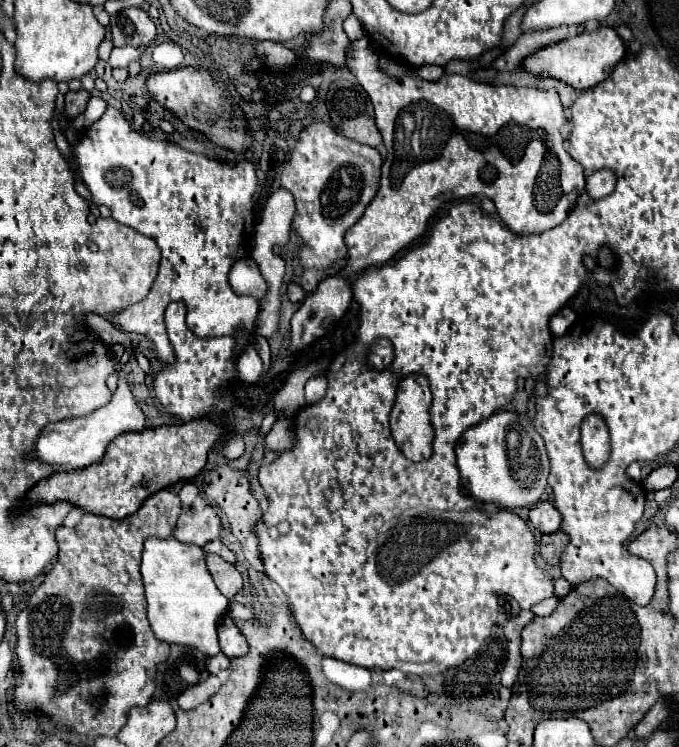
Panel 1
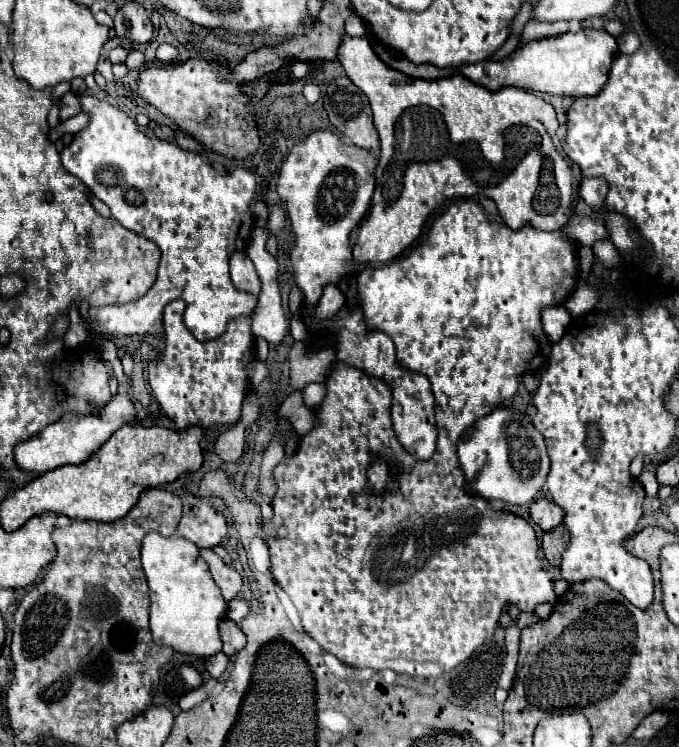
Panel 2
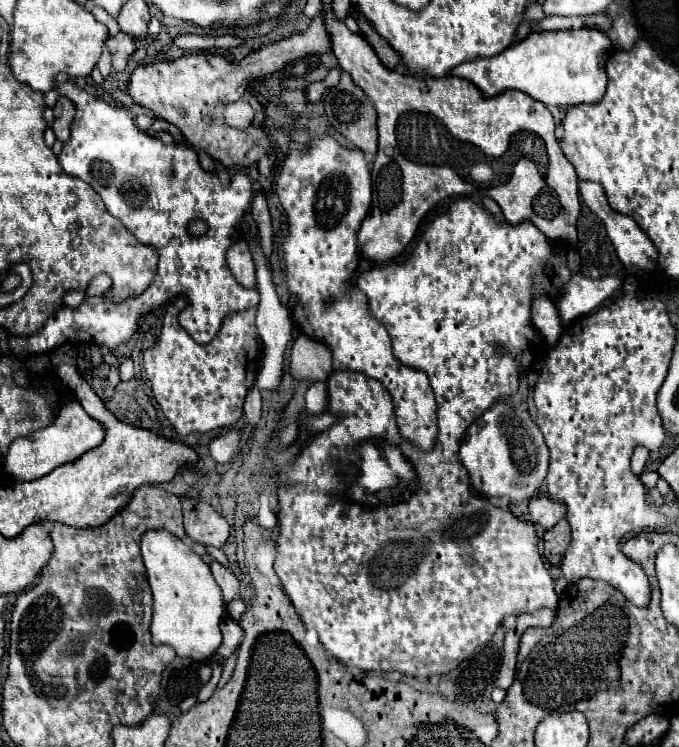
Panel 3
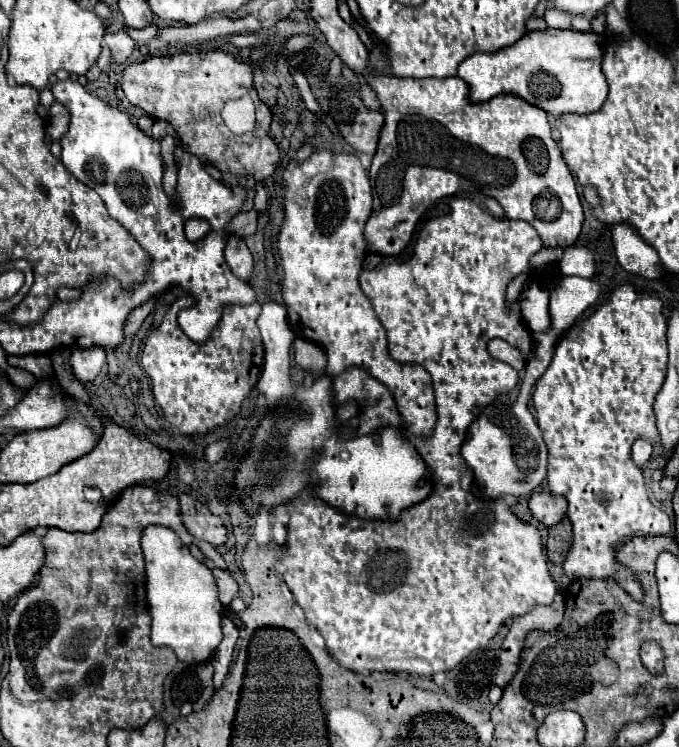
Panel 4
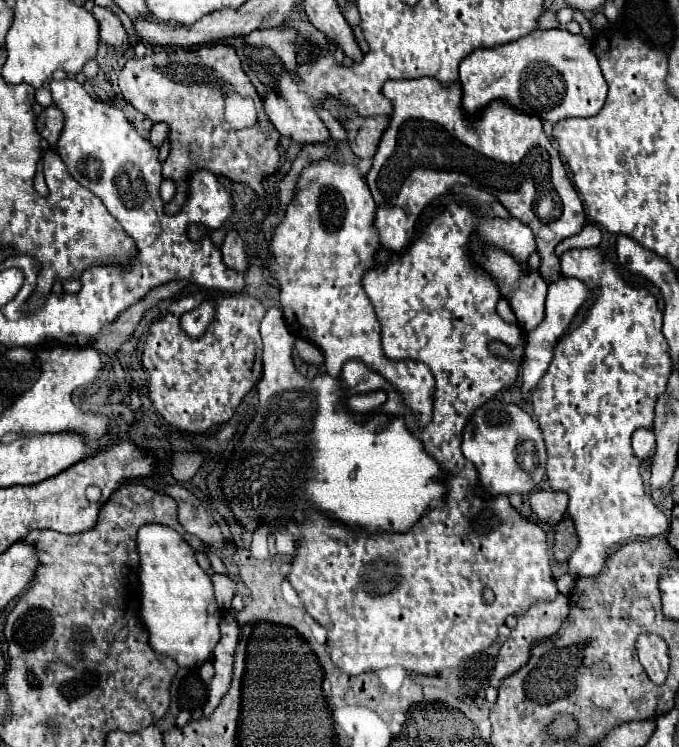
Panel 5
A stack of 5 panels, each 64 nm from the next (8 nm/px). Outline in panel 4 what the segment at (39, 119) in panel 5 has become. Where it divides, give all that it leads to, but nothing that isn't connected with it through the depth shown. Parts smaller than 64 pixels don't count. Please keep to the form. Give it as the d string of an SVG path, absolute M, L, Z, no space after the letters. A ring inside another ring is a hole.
M52 104L48 110L48 126L46 126L46 134L58 142L60 136L64 136L64 132L68 130L68 110L62 104Z

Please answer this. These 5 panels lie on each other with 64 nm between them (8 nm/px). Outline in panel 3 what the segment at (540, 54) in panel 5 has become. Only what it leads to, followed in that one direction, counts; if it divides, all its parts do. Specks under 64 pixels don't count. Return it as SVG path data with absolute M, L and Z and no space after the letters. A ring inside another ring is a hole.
M576 28L562 32L530 32L528 38L492 58L474 58L451 70L450 75L466 78L482 96L498 96L504 90L522 90L546 106L596 104L606 92L606 56L612 44L598 28Z

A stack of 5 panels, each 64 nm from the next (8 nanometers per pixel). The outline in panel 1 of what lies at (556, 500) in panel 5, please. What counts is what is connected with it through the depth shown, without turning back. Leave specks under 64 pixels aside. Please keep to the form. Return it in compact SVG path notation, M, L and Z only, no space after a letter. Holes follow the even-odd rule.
M538 502L530 510L530 522L542 534L552 534L552 532L560 530L562 514L558 512L558 508L552 502Z

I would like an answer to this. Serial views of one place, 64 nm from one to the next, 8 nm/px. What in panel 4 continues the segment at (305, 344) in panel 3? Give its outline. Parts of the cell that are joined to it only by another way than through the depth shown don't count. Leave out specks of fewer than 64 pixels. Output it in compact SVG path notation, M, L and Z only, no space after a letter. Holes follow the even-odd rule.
M296 338L294 340L294 360L300 368L308 372L324 372L326 370L326 354L318 344L312 344L310 340Z

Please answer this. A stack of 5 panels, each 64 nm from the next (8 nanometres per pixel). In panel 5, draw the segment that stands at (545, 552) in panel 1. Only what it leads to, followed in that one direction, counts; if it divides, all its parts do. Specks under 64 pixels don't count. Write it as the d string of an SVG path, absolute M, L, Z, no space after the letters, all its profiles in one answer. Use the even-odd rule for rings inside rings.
M566 514L562 518L562 522L556 526L556 536L554 536L554 558L558 562L566 562L570 558L570 554L576 550L578 546L578 536L576 536L576 528L574 522L570 518L570 514Z

